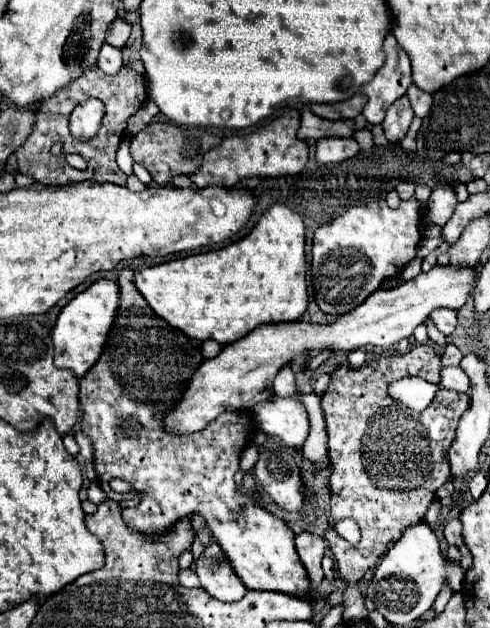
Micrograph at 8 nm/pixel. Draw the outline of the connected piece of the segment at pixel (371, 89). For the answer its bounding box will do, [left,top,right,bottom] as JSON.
[361,34,411,124]

